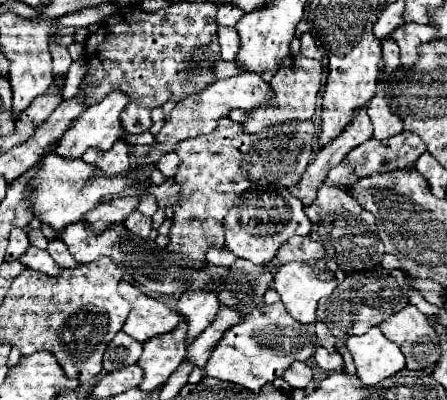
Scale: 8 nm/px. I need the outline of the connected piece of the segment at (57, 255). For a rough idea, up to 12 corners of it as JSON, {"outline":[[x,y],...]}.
{"outline":[[51,241],[47,251],[61,267],[75,269],[71,257],[63,241]]}

